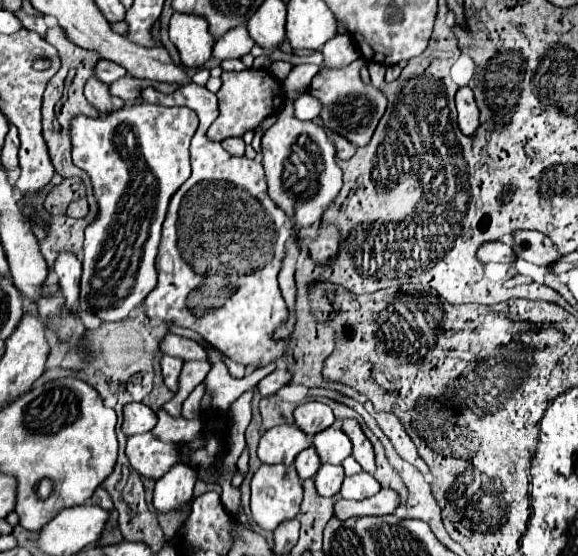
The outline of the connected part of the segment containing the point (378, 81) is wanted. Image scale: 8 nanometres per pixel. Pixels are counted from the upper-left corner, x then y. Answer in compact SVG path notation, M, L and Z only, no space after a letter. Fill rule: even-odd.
M368 62L368 70L370 70L370 78L372 78L372 84L376 88L382 86L384 82L384 72L386 72L386 66L378 64L378 62Z

